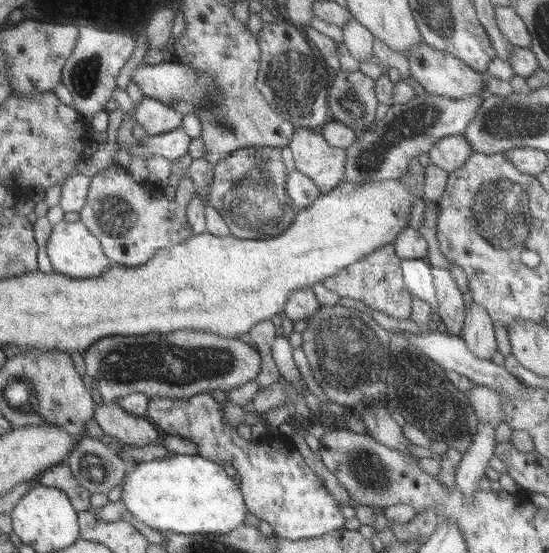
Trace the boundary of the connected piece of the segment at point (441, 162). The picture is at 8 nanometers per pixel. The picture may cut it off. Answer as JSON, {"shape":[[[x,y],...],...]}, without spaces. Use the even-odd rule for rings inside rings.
{"shape":[[[449,135],[437,142],[430,157],[433,163],[450,173],[463,166],[469,154],[473,153],[471,143],[467,141],[465,135]]]}

